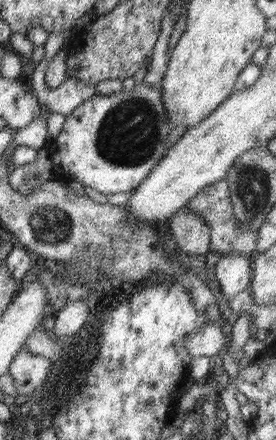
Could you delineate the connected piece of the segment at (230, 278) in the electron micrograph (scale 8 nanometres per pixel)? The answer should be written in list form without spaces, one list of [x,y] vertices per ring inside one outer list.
[[[228,253],[221,255],[215,266],[215,276],[219,281],[224,298],[229,301],[237,294],[248,290],[252,281],[251,255]]]

